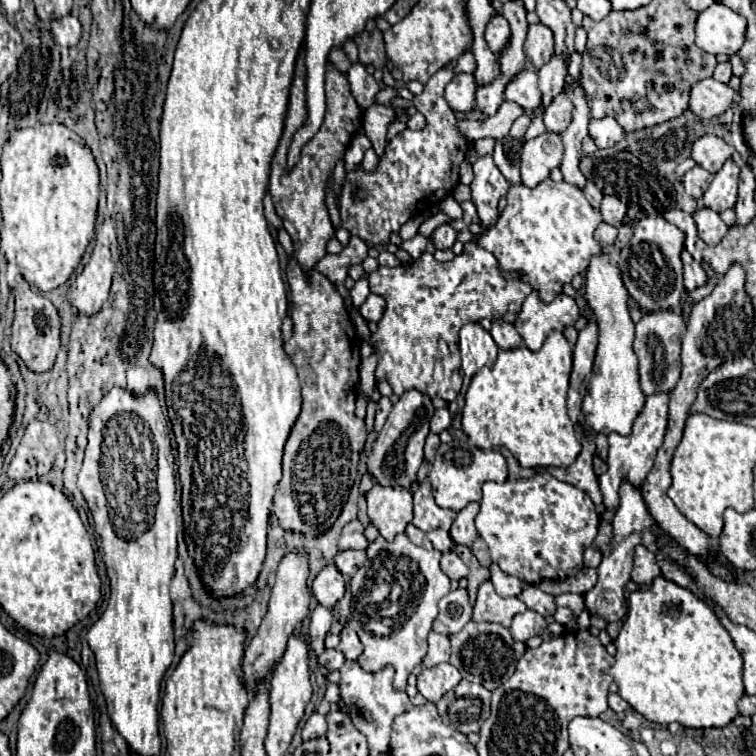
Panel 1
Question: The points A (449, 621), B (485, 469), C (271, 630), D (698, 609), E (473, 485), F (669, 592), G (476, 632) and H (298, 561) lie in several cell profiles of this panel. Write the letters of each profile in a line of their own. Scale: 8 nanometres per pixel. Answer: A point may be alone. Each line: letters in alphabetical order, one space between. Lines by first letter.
A
B E
C H
D F
G

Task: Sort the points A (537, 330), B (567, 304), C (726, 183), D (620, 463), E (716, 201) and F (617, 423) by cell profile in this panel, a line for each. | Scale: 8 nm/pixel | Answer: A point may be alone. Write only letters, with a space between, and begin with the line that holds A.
A B
C E
D
F

